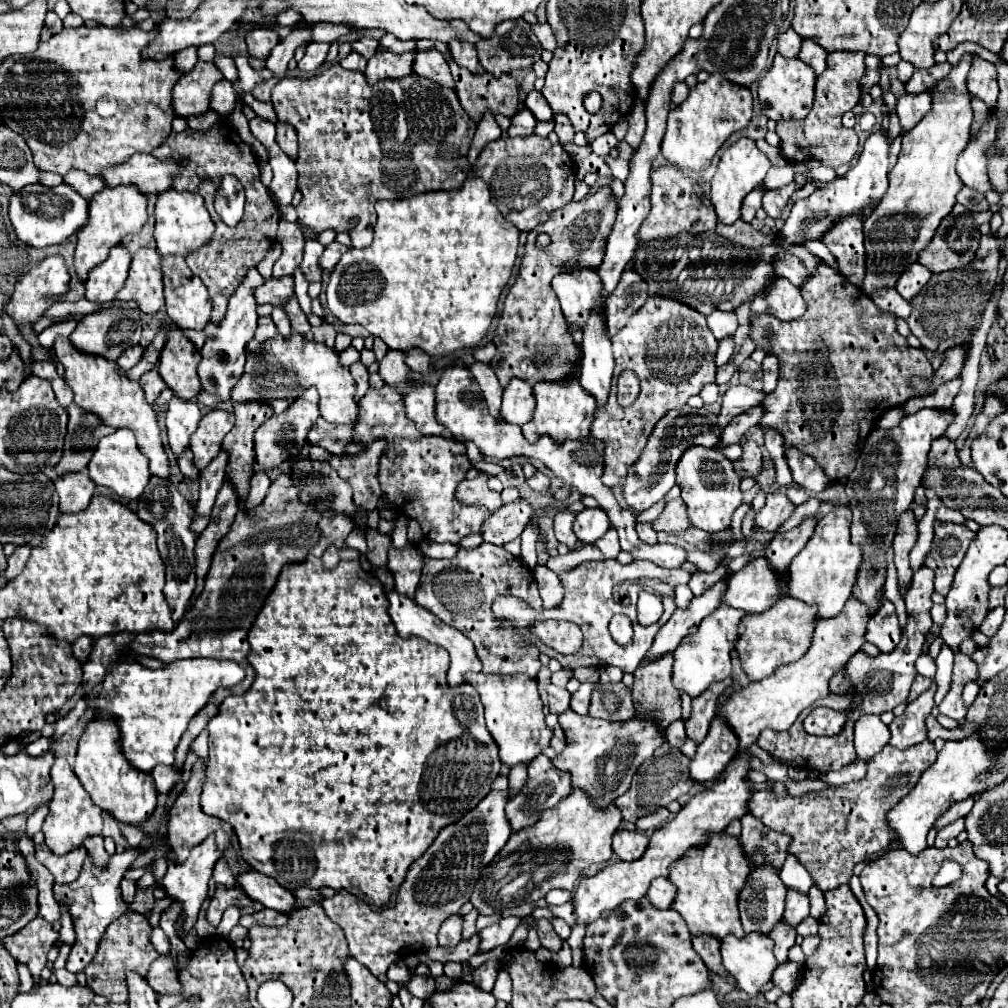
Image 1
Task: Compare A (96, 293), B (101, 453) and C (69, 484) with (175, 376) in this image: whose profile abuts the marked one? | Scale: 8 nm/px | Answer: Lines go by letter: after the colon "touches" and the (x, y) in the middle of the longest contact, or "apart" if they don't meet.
A: apart
B: apart
C: apart

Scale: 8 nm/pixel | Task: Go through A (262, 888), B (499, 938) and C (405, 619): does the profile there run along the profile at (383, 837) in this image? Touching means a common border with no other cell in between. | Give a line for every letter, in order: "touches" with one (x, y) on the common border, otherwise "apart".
A: touches (272, 877)
B: apart
C: touches (422, 639)

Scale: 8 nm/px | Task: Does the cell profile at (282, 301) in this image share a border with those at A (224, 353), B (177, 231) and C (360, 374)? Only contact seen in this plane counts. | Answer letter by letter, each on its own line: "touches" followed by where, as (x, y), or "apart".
A: touches (254, 292)
B: apart
C: apart

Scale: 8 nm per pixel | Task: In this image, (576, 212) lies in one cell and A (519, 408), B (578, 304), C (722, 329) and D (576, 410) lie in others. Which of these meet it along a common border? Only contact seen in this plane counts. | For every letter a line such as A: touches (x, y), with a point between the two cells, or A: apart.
A: touches (519, 378)
B: touches (555, 291)
C: apart
D: touches (556, 380)

